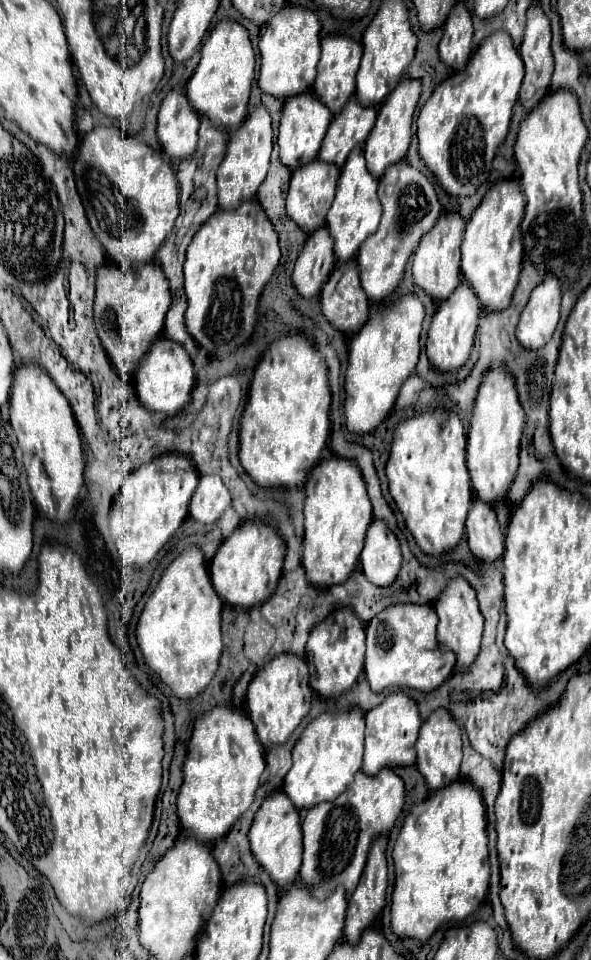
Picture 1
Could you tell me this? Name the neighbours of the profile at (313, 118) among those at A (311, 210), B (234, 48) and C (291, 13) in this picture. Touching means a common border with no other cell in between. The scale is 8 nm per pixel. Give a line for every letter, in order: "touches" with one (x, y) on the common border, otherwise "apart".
A: touches (304, 164)
B: apart
C: touches (297, 93)

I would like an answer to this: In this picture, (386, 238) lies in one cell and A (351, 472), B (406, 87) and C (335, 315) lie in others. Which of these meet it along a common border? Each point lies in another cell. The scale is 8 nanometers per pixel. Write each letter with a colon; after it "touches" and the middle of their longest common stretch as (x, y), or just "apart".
A: apart
B: touches (390, 165)
C: touches (360, 281)

